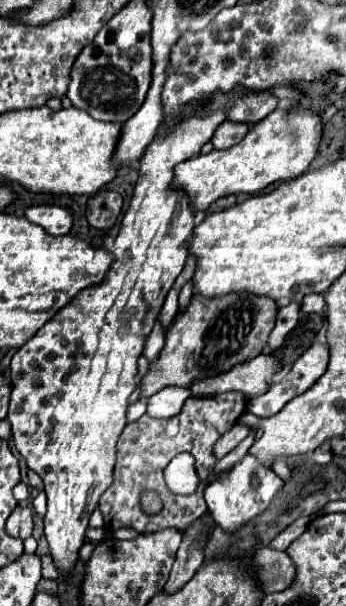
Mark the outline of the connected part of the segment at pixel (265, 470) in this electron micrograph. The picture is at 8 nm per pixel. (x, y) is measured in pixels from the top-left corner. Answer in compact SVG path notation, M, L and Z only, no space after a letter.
M247 453L231 469L221 471L221 473L217 473L213 477L213 481L205 489L205 501L207 501L209 513L215 519L215 523L219 527L223 527L223 531L233 533L243 523L247 523L249 519L253 519L261 511L265 511L267 505L271 503L271 499L277 495L277 491L281 487L283 487L281 477L277 477L273 473L273 469L267 467L267 465L263 465L257 457L253 457L253 455Z

